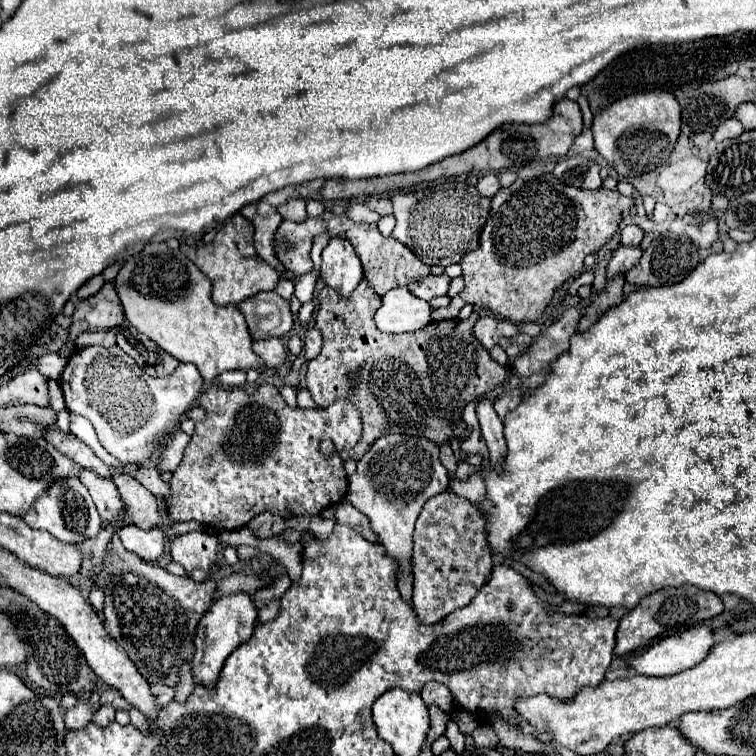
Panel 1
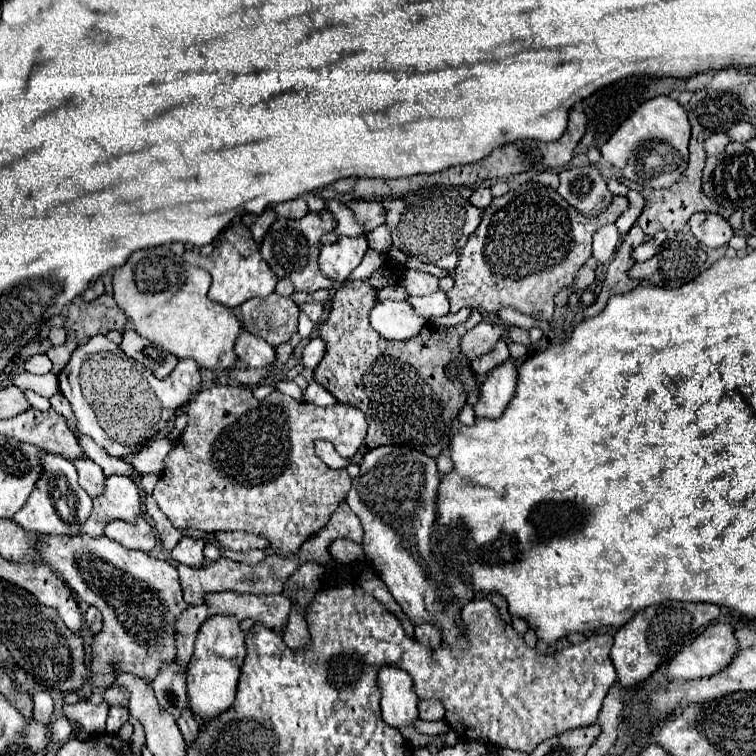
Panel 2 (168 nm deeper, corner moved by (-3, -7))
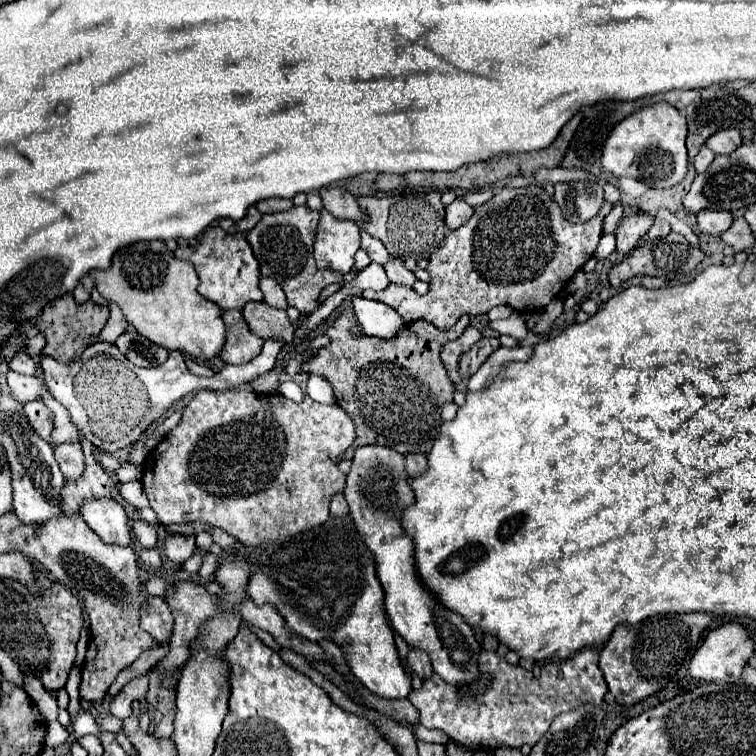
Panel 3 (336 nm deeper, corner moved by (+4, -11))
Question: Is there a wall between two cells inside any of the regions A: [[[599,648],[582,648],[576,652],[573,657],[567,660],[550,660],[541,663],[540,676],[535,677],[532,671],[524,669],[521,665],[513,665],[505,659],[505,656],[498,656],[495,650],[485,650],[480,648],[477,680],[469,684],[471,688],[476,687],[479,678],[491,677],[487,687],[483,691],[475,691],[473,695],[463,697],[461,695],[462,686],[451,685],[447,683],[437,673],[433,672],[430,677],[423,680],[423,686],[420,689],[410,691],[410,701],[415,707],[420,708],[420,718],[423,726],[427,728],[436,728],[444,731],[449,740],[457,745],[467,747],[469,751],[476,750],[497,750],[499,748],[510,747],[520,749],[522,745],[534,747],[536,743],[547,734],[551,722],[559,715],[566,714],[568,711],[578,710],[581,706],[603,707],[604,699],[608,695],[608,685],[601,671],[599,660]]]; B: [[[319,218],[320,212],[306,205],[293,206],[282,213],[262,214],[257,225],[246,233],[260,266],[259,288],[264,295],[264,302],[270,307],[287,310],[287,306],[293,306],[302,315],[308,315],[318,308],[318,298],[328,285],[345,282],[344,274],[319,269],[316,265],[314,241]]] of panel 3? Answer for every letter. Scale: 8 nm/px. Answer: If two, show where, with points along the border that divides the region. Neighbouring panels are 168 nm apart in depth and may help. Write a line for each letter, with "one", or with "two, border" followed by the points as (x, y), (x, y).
A: one
B: two, border (260, 276), (269, 276), (278, 284), (285, 295), (288, 305)

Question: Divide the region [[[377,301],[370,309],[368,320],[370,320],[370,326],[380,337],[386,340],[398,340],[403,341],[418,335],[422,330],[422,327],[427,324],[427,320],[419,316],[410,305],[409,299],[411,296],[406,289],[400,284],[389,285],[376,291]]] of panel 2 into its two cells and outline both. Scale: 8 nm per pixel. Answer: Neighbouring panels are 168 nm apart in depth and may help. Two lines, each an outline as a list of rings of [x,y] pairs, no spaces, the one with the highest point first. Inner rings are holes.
[[[394,284],[382,289],[378,289],[376,291],[376,298],[377,301],[409,301],[409,299],[411,299],[411,296],[408,292],[406,292],[406,289],[404,289],[402,285]]]
[[[376,301],[368,315],[370,326],[386,340],[403,341],[418,335],[427,320],[419,316],[409,301]]]

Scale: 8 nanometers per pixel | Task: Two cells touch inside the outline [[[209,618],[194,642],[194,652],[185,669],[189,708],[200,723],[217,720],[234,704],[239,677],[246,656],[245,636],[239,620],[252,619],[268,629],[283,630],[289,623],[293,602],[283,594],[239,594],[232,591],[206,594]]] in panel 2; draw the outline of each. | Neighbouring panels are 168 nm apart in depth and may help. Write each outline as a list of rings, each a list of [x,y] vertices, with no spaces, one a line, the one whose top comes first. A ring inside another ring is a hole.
[[[232,591],[206,594],[209,617],[233,615],[236,619],[252,619],[268,629],[283,630],[289,623],[293,602],[283,594],[239,594]]]
[[[215,615],[205,621],[194,642],[194,652],[185,669],[189,708],[200,723],[217,720],[234,704],[239,677],[246,656],[246,633],[233,615]]]

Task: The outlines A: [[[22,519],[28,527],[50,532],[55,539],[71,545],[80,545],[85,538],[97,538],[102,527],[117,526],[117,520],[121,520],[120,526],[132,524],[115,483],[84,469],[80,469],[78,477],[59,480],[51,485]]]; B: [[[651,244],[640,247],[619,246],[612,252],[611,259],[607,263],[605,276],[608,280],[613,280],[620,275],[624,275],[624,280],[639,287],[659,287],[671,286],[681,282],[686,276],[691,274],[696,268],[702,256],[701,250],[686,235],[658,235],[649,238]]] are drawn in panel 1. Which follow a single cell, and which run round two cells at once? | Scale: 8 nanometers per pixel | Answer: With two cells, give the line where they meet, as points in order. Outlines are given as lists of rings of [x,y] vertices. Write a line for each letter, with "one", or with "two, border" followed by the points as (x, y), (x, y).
A: two, border (78, 477), (98, 511), (102, 526)
B: two, border (643, 248), (638, 261), (624, 275)

